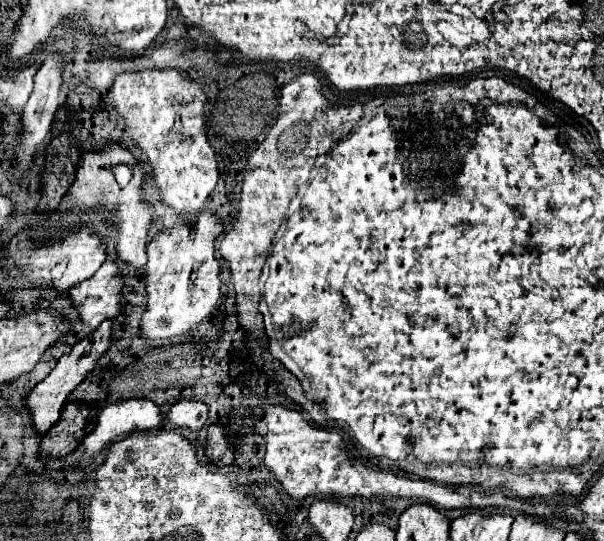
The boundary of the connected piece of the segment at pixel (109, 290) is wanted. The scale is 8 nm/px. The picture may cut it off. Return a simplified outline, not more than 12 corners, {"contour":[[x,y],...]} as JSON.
{"contour":[[112,258],[70,290],[82,324],[96,330],[124,308]]}

